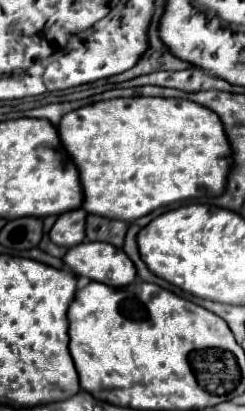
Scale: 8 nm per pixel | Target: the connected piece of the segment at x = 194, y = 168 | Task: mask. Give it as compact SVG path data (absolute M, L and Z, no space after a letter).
M149 96L103 100L65 114L57 130L65 150L79 168L85 192L83 208L91 214L131 222L173 202L215 198L225 192L225 178L229 176L229 142L225 142L225 126L221 126L221 118L217 118L213 110L197 106L191 100Z

